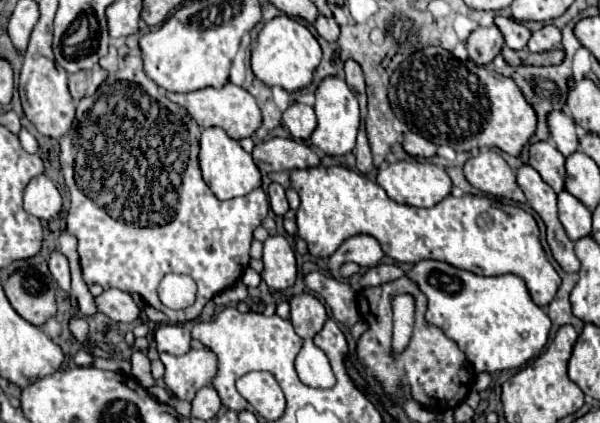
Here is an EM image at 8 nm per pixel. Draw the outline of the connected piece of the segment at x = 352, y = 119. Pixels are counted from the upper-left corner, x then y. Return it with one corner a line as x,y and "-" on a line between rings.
324,77
316,89
316,103
314,111
318,117
318,125
310,137
310,143
314,149
326,153
326,155
344,155
354,149
356,133
360,125
360,109
354,93
346,85
342,77

